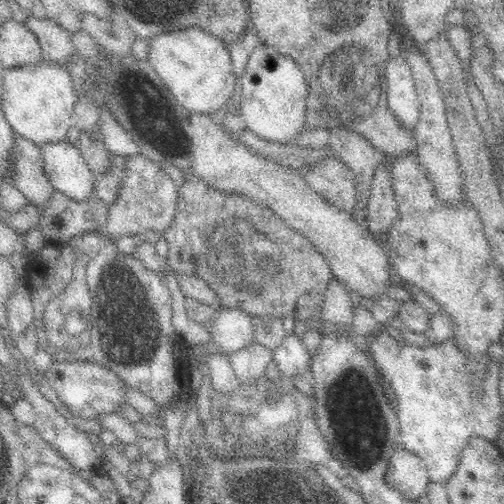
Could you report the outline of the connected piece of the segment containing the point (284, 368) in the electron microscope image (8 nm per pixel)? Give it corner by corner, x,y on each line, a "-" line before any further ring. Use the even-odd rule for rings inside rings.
293,331
283,336
282,342
273,348
271,358
278,364
282,380
292,381
294,376
308,372
311,354
302,340

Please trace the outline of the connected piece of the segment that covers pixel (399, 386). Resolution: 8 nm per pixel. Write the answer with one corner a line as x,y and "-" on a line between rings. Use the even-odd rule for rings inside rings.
381,330
374,335
372,342
366,348
370,361
379,373
384,388
392,390
395,400
395,410
399,423
399,447
408,453
418,455
429,471
429,483
445,485
446,480
454,474
460,452
474,437
486,438
493,441
498,434
500,415
502,415
502,399
499,394
499,366
490,366
488,376
484,378
485,394
480,399
472,399
472,390
467,372
467,362
463,354
458,352
456,345
450,338
437,345
421,348
414,344
401,341
394,332

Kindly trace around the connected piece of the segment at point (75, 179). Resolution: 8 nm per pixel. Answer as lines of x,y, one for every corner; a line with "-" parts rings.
68,140
39,147
44,176
54,191
84,200
93,195
94,176
76,144

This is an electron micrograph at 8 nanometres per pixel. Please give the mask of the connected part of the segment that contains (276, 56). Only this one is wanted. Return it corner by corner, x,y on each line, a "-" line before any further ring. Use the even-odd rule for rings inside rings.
259,42
248,55
248,64
240,76
237,90
241,95
240,115
246,122
247,130
270,142
287,144
300,132
308,98
307,81
288,55
266,43

